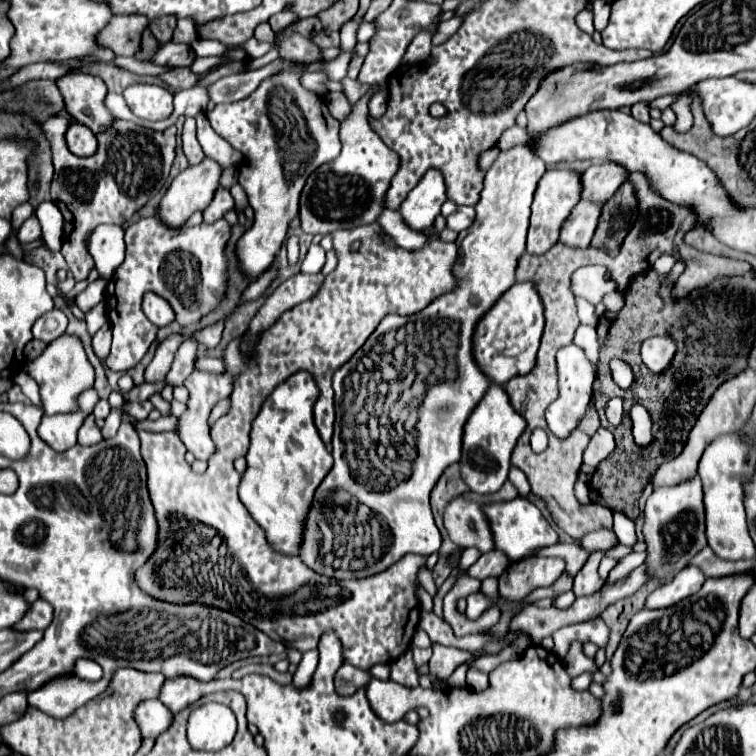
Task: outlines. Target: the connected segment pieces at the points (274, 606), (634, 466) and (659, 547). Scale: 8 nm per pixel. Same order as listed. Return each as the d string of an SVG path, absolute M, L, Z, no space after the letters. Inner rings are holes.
M362 225L360 229L338 229L336 233L330 233L338 257L338 267L324 279L320 293L316 293L316 297L312 297L310 301L304 301L288 309L268 331L264 331L260 343L256 345L252 361L240 357L238 351L240 339L232 341L226 347L224 351L226 371L236 373L236 387L234 393L230 395L232 409L228 411L228 415L220 417L210 429L216 452L208 460L206 473L196 475L190 469L190 465L184 461L186 449L174 431L168 433L140 431L142 457L148 467L148 489L160 525L158 549L148 559L148 563L136 573L136 581L142 591L170 603L200 601L224 611L232 611L234 615L248 621L256 629L284 643L294 643L302 637L314 637L318 641L324 631L334 631L340 639L344 661L358 669L370 669L376 663L398 659L408 649L410 639L420 621L420 601L416 595L416 585L418 571L420 567L424 567L426 559L422 555L406 555L384 573L372 575L368 579L338 581L314 573L298 557L280 555L270 549L264 531L254 523L254 519L250 517L250 513L246 511L238 497L240 475L234 469L234 461L246 455L250 441L250 423L258 415L266 397L274 391L276 385L280 385L300 369L308 371L320 389L320 397L314 407L314 425L326 447L330 447L334 425L334 391L330 385L334 371L342 367L366 343L366 339L374 333L378 323L388 313L414 315L422 311L428 303L432 303L436 297L448 293L454 287L456 279L452 275L452 265L456 263L458 257L456 243L440 241L434 227L428 227L422 233L426 235L428 243L416 251L388 247L382 241L380 225ZM356 239L360 239L362 243L358 251L352 249L352 243Z
M656 271L636 275L626 289L626 305L610 321L606 337L602 339L602 363L600 363L600 383L596 385L596 393L614 393L618 397L630 397L644 405L652 417L652 443L648 447L640 447L634 443L630 433L630 411L626 409L622 425L614 429L616 449L614 453L600 461L592 481L590 481L590 499L594 503L602 503L612 511L622 511L630 519L640 515L638 499L642 489L652 479L652 473L666 461L676 459L676 455L684 449L688 433L698 421L698 413L702 413L704 405L710 401L712 393L728 379L736 377L748 367L746 361L746 315L732 313L732 309L724 309L724 277L716 279L712 285L698 289L690 297L676 301L672 297L672 287L664 275ZM654 335L670 335L674 337L678 351L672 361L672 367L662 375L652 371L644 371L644 363L640 359L640 345L648 337ZM612 357L620 357L628 361L636 373L636 381L632 389L622 391L614 385L608 361Z
M698 475L692 477L692 481L682 481L680 485L664 485L656 489L646 501L644 517L644 537L648 545L646 565L660 581L672 579L698 551L706 547L704 491Z

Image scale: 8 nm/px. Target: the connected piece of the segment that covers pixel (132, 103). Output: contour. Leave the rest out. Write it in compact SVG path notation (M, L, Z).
M136 83L124 91L124 99L136 117L160 121L172 115L172 93L164 87Z

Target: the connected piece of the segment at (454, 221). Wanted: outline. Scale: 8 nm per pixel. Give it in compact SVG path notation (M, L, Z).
M460 207L460 209L458 209L454 215L450 215L446 221L448 221L448 229L460 233L472 225L472 221L474 221L474 209L472 209L472 207Z

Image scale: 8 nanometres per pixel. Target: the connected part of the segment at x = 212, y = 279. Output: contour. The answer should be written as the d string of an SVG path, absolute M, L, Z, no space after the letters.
M146 217L126 229L126 259L108 281L104 293L106 317L112 327L112 351L104 365L110 371L128 371L140 363L154 341L154 325L146 319L140 307L144 293L152 291L164 297L176 311L176 321L180 327L200 321L220 305L228 285L228 259L224 253L228 239L230 225L226 219L172 231L166 229L156 217Z

